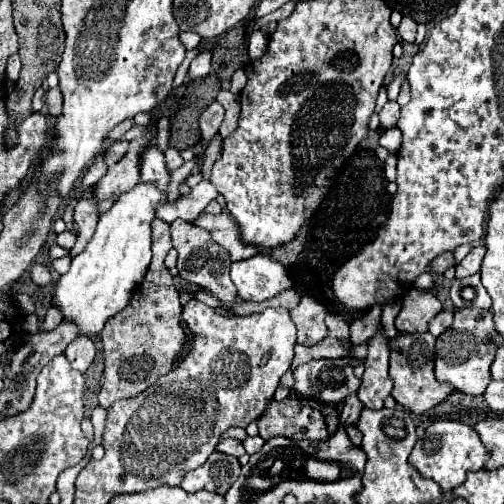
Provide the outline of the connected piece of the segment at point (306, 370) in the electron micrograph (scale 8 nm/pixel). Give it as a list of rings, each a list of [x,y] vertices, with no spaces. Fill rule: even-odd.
[[[319,359],[295,369],[293,391],[323,403],[341,403],[345,397],[357,393],[359,385],[361,379],[353,375],[353,367],[347,359]]]

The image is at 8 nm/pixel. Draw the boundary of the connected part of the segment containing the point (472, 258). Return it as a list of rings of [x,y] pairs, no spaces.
[[[483,245],[471,249],[471,253],[461,263],[455,265],[455,269],[457,269],[457,275],[455,277],[457,279],[463,279],[463,277],[469,277],[469,275],[479,273],[481,263],[483,263],[483,257],[485,257],[485,247]]]

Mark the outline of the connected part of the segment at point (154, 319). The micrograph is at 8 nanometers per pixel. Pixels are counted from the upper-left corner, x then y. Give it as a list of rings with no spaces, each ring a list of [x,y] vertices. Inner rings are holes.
[[[153,219],[151,231],[151,249],[153,259],[145,273],[143,283],[133,293],[133,299],[125,311],[117,313],[105,329],[101,331],[101,343],[105,353],[105,383],[99,391],[99,405],[111,407],[117,399],[131,399],[153,385],[161,375],[173,369],[173,361],[181,353],[187,333],[181,327],[181,303],[179,293],[173,287],[173,277],[163,267],[165,255],[171,249],[169,239],[169,223],[161,219]]]

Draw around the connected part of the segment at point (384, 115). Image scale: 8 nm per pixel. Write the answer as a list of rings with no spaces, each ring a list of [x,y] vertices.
[[[387,101],[387,103],[385,103],[385,107],[383,107],[381,113],[379,113],[379,121],[381,121],[381,127],[383,127],[383,129],[389,129],[389,127],[397,125],[399,109],[401,109],[401,107],[397,105],[397,101]]]

